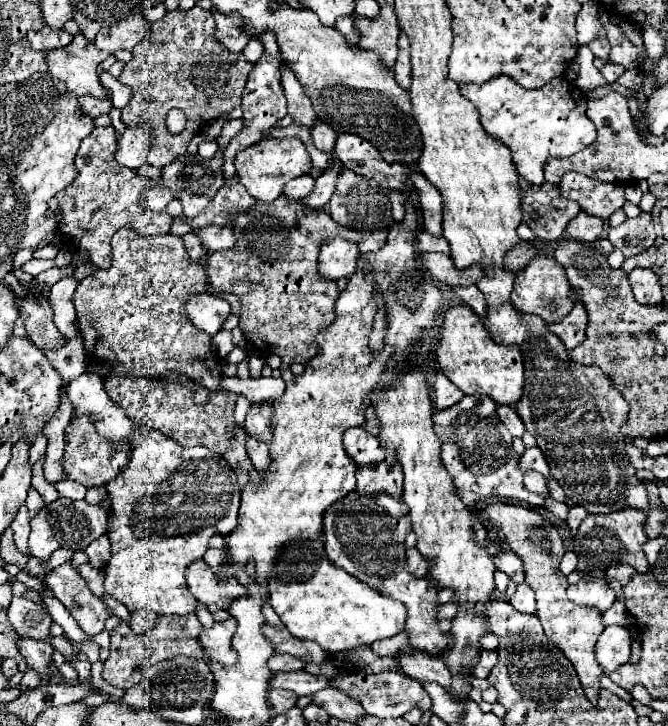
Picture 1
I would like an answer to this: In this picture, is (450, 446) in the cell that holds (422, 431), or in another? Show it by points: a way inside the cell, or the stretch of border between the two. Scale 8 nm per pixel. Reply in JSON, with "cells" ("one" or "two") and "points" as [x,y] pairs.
{"cells":"two","points":[[436,410],[433,413],[432,420],[433,429],[440,441],[441,463],[444,464],[447,473],[453,478],[456,490],[463,500]]}

